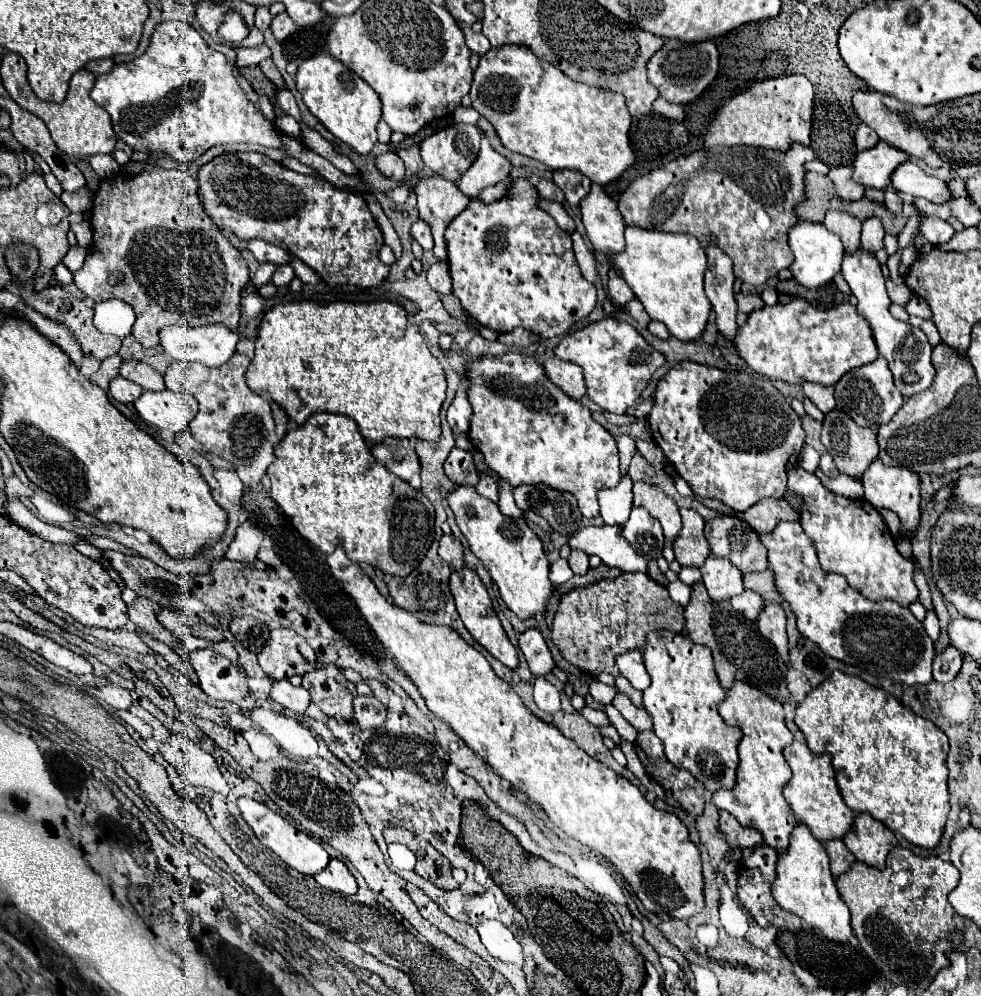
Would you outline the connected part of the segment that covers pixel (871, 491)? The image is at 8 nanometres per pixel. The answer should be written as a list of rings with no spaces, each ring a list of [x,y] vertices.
[[[874,461],[862,475],[864,483],[864,499],[870,501],[875,508],[892,509],[900,517],[900,533],[894,535],[896,545],[902,541],[914,541],[914,535],[920,527],[920,481],[918,475],[904,467],[890,467],[882,461]]]

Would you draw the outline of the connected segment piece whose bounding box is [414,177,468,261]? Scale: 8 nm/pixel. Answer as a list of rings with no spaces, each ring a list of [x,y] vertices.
[[[422,177],[414,193],[418,197],[418,213],[424,223],[428,223],[434,237],[434,257],[438,261],[446,261],[446,245],[444,245],[444,229],[446,225],[466,209],[468,197],[460,193],[456,183],[442,177]]]

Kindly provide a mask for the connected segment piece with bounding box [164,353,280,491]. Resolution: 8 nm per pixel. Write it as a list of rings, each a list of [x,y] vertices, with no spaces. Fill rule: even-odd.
[[[234,353],[230,361],[220,367],[206,367],[202,363],[172,363],[164,373],[166,387],[172,391],[188,391],[196,397],[200,409],[190,429],[194,437],[210,447],[210,451],[226,461],[230,461],[240,475],[244,489],[254,491],[262,485],[268,465],[274,461],[274,447],[280,441],[274,431],[274,419],[270,403],[252,393],[244,381],[244,373],[250,365],[250,359],[242,353]]]

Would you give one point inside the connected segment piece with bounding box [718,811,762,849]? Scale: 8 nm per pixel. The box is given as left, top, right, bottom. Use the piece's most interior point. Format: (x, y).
(738, 837)

